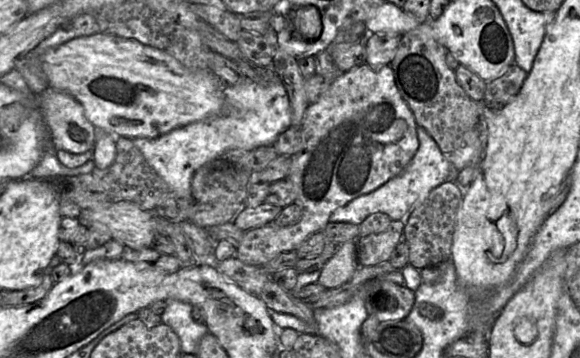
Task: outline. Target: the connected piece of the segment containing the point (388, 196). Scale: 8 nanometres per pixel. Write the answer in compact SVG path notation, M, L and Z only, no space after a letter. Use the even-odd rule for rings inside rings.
M418 126L417 136L419 140L418 150L402 173L388 180L371 193L362 195L336 209L329 221L360 225L369 215L377 212L385 213L391 220L405 221L406 217L425 201L433 189L448 180L455 181L458 170L452 169L448 158L431 135L423 127Z

